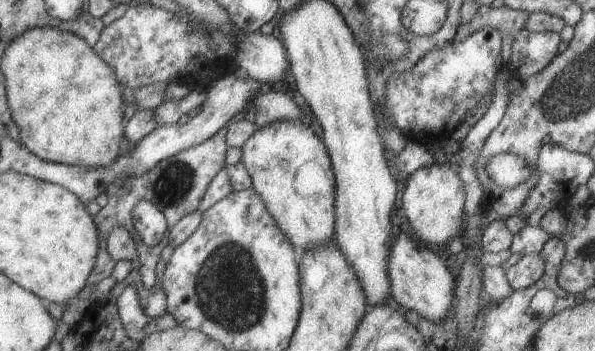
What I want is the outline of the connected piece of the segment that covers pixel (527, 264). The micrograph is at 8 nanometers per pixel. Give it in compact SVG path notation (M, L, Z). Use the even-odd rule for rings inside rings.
M540 253L523 255L517 263L509 267L506 276L514 291L524 290L541 279L544 269L545 262Z

